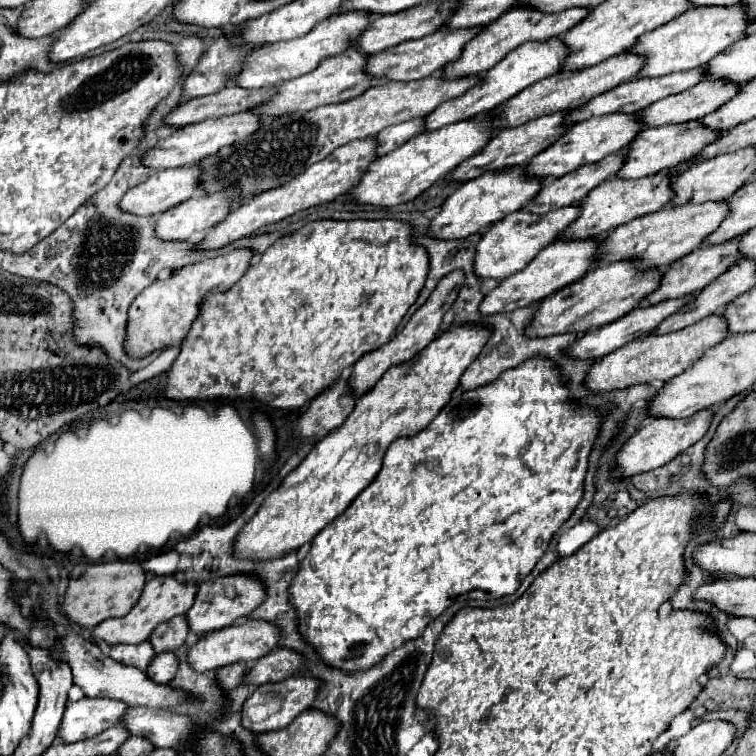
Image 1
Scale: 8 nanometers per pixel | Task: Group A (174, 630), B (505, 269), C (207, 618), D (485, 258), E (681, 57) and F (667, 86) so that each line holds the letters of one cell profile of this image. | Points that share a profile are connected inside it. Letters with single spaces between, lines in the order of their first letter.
A
B D
C
E
F

